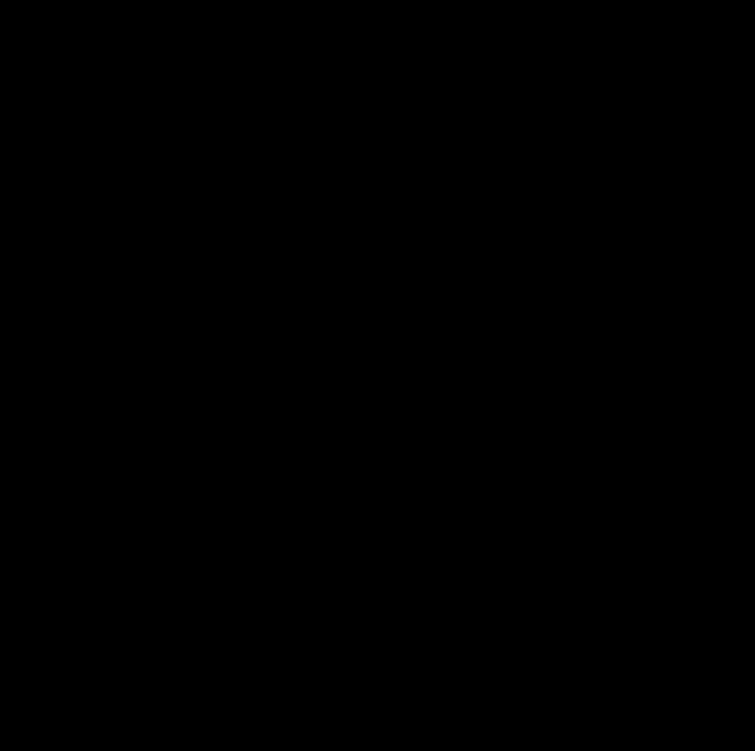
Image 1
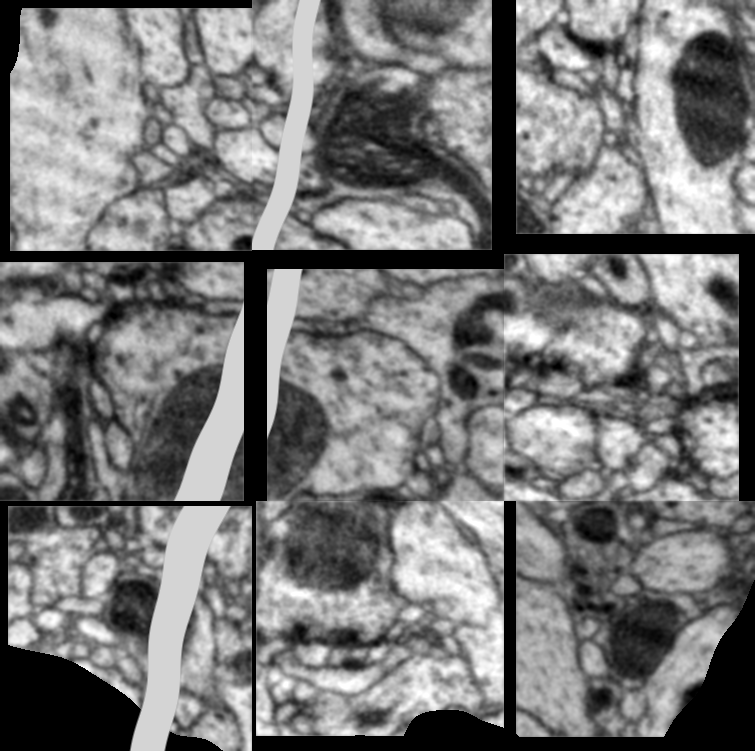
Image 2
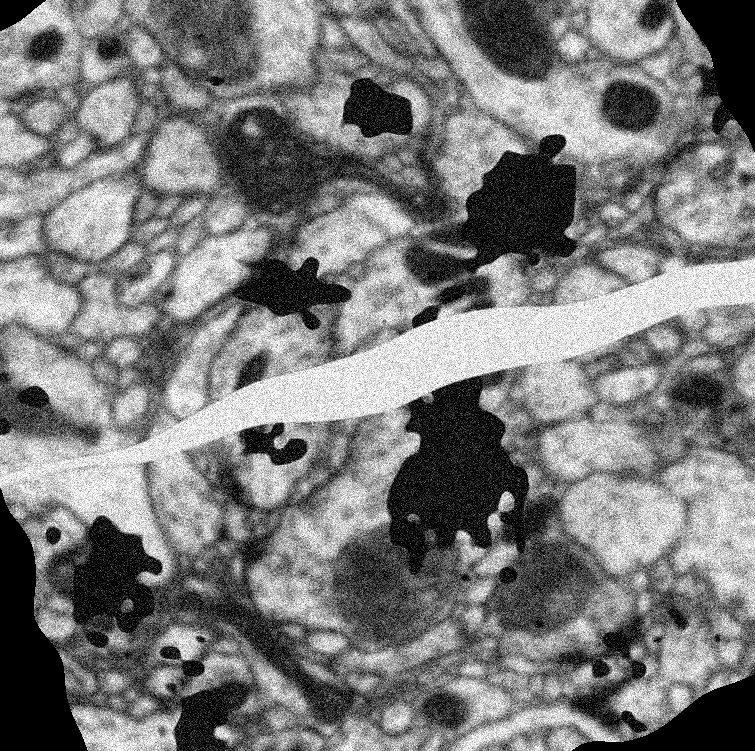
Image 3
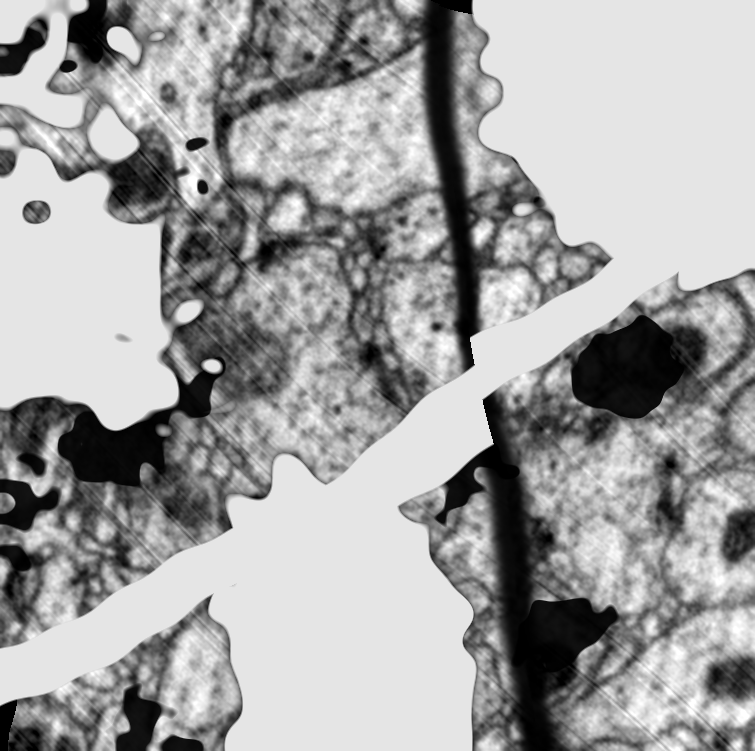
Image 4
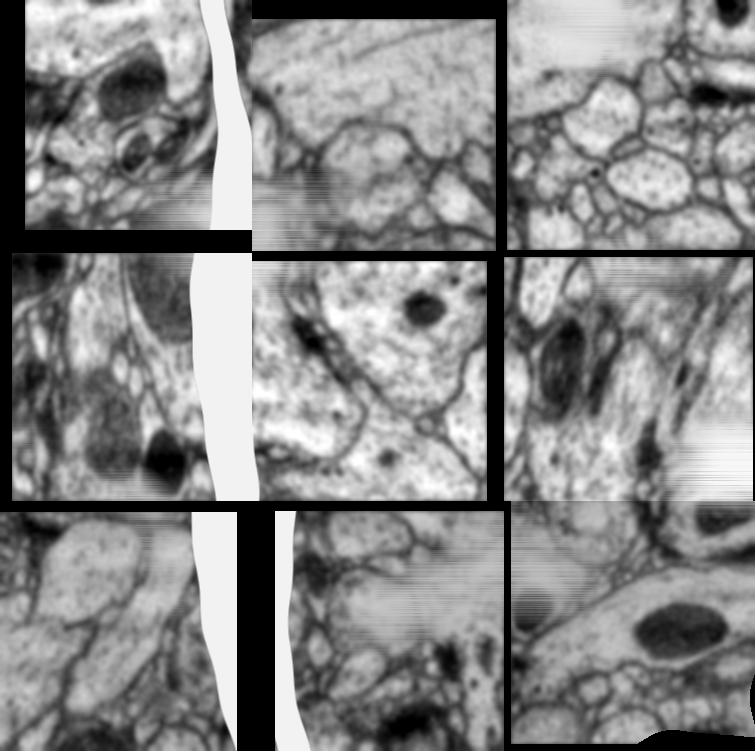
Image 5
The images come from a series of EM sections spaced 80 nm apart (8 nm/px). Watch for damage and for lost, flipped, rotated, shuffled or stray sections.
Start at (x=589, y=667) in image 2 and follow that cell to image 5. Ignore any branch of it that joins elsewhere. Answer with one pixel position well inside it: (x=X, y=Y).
(x=35, y=741)

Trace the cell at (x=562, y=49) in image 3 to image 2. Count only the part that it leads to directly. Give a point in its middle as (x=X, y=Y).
(x=754, y=185)

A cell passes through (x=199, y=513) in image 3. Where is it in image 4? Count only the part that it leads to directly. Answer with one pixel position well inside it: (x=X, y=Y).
(x=411, y=231)

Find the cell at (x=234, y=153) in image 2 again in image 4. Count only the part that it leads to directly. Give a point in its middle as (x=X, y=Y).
(x=510, y=299)

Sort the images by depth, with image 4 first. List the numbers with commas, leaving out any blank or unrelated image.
4, 5, 2, 3

